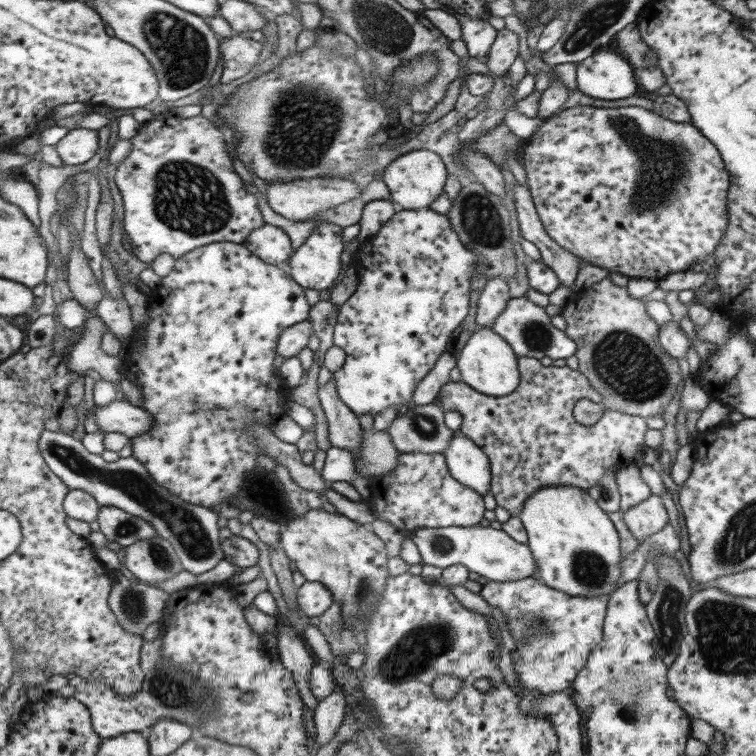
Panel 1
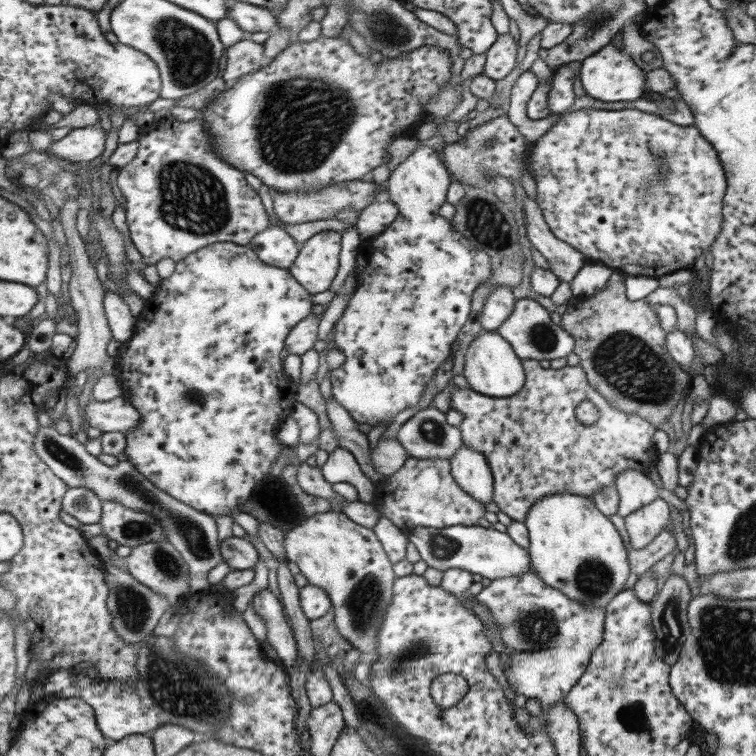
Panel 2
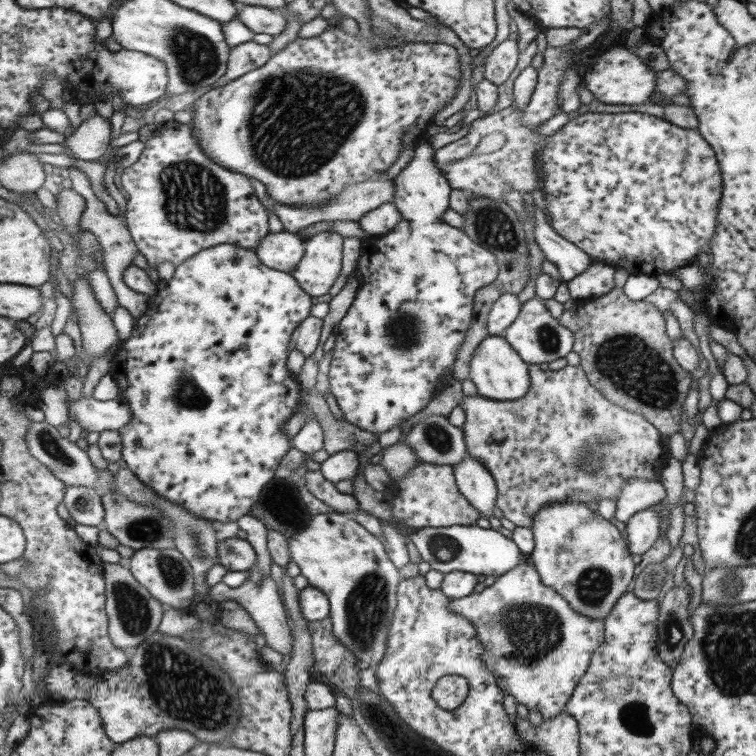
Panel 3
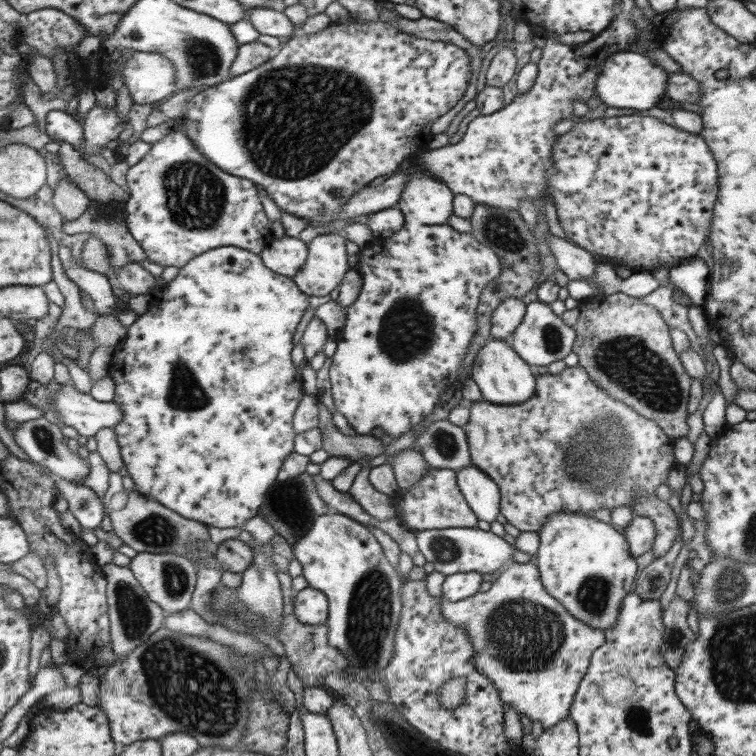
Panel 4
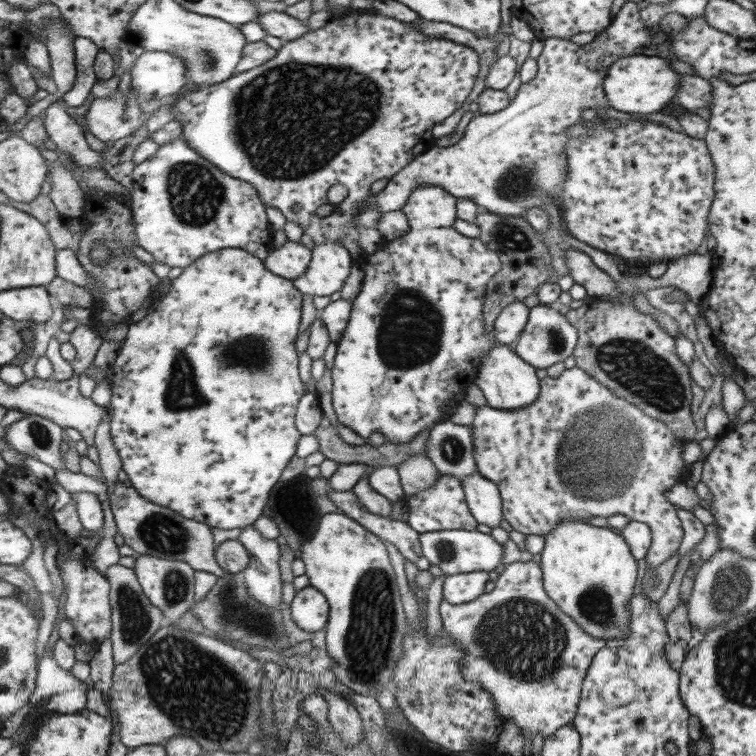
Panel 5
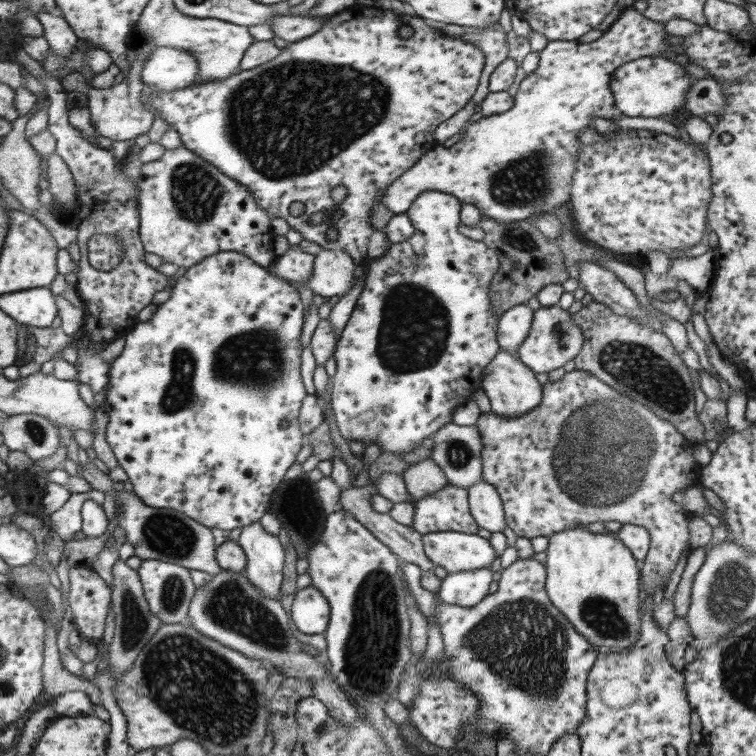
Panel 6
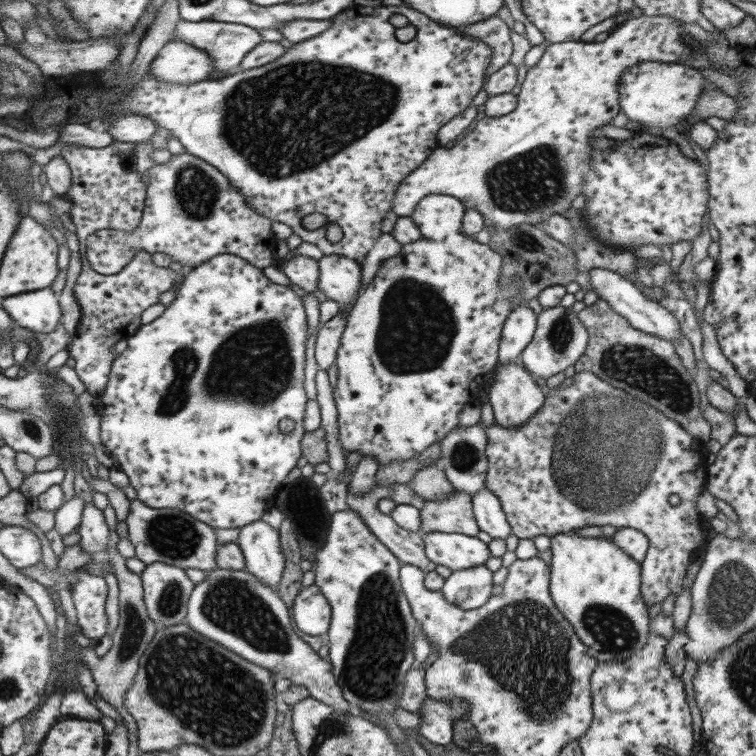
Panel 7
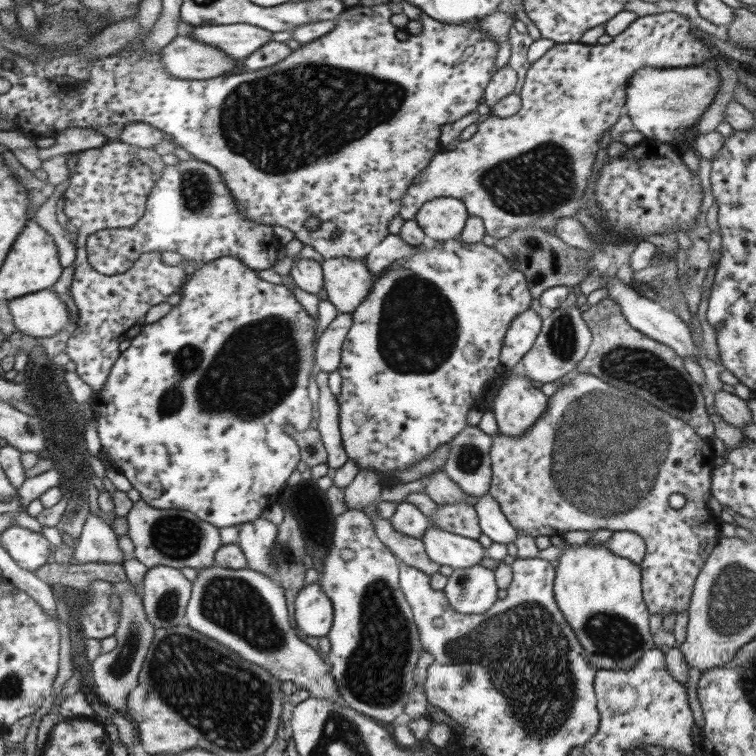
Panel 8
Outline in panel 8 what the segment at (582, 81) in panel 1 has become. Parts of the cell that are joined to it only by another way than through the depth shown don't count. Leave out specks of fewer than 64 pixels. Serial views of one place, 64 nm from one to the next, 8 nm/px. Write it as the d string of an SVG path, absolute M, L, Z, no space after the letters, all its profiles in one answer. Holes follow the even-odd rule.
M679 66L677 68L645 68L635 70L625 86L625 113L632 122L634 130L643 134L644 138L653 138L659 142L676 145L681 142L683 134L689 132L709 109L720 86L720 75L716 69L701 66Z

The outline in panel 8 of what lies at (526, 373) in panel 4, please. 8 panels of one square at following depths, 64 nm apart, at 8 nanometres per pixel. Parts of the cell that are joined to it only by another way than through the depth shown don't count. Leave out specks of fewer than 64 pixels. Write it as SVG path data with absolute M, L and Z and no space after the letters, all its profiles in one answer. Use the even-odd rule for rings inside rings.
M509 370L506 372L497 383L499 388L492 394L488 408L494 414L498 432L517 438L543 414L547 397L533 388L528 379L511 374Z

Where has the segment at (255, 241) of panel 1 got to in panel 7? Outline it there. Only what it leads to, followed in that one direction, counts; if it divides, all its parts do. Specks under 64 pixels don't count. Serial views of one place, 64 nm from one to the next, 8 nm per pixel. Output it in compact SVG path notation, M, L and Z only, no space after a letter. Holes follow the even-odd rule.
M303 255L292 256L289 260L279 260L279 271L305 292L317 290L317 261Z

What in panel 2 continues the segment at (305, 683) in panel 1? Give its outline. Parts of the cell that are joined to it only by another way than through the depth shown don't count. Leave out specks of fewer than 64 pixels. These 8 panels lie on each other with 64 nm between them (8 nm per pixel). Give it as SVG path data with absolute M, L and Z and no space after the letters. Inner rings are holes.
M263 588L259 593L255 593L249 601L249 606L253 612L263 620L265 624L266 641L275 650L279 664L285 669L291 667L297 660L297 648L295 648L295 638L293 632L285 618L280 600L277 599L268 588Z

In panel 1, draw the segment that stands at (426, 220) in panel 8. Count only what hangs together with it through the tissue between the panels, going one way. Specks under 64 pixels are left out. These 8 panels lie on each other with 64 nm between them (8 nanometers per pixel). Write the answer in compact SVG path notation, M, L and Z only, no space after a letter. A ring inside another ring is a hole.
M415 149L397 156L397 158L393 159L383 168L383 172L381 173L382 181L379 188L382 194L391 198L391 202L399 204L401 210L427 210L429 206L431 206L431 202L433 202L441 192L444 192L443 184L445 184L447 174L443 162L439 159L439 155L431 150Z

